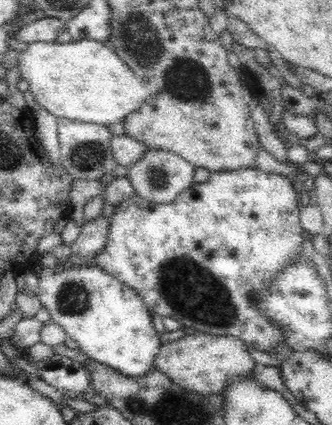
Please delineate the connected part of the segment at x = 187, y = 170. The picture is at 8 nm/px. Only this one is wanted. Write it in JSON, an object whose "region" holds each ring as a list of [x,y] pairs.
{"region":[[[146,150],[145,155],[128,167],[127,178],[134,186],[135,193],[157,204],[172,203],[179,193],[188,189],[194,182],[195,167],[178,154],[164,150]]]}

